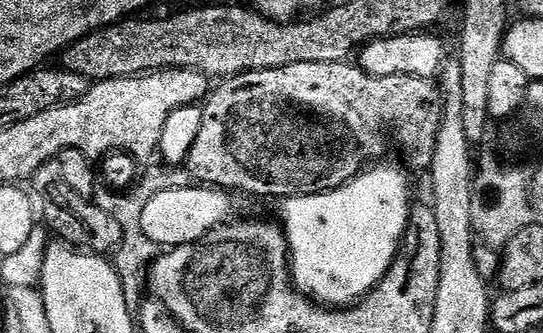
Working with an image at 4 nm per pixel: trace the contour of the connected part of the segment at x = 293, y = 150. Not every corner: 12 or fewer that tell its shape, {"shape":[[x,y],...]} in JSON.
{"shape":[[293,62],[224,79],[185,171],[231,194],[328,192],[388,132],[412,173],[435,80]]}

